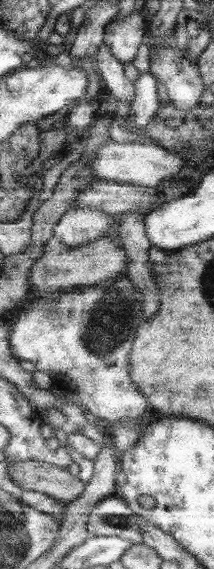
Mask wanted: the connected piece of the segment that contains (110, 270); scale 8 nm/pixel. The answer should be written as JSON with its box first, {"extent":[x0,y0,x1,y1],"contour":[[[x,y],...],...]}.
{"extent":[31,236,130,294],"contour":[[[53,236],[45,248],[45,256],[42,256],[31,270],[32,284],[34,291],[39,294],[58,294],[61,291],[73,290],[75,287],[119,280],[128,276],[129,263],[130,256],[125,246],[113,241],[109,236],[79,248],[68,246]]]}

